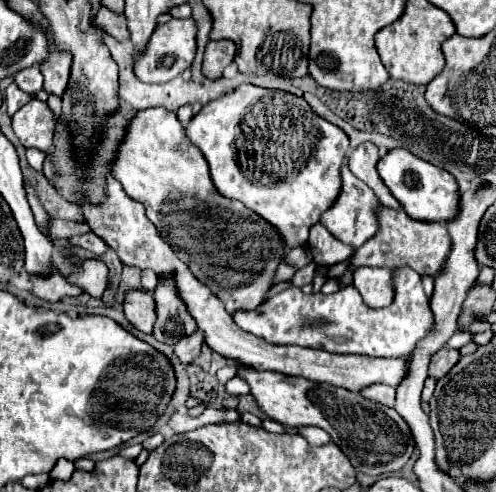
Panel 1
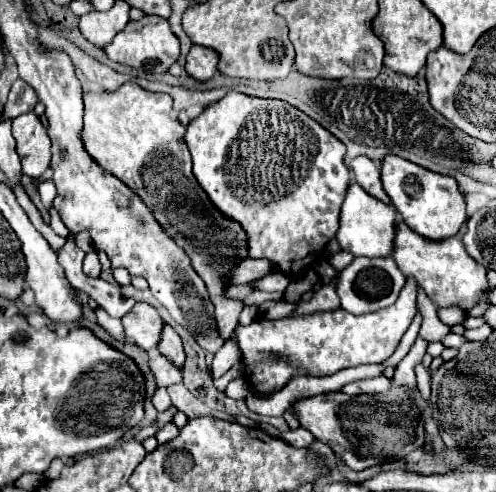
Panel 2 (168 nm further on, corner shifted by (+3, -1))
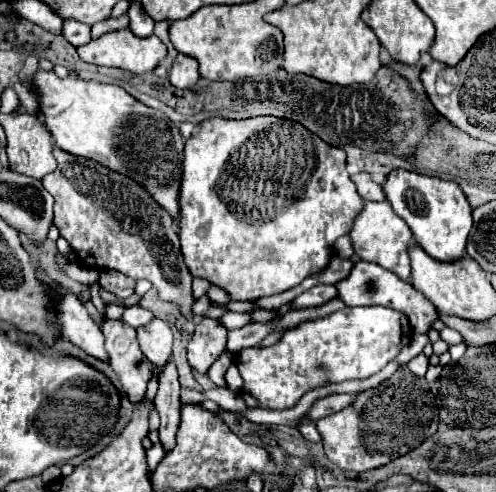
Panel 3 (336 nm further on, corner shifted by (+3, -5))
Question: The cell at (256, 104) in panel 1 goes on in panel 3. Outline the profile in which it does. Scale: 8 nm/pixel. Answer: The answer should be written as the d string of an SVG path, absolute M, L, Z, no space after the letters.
M260 115L260 117L248 117L248 119L224 119L224 117L212 117L198 125L198 131L192 133L190 139L186 139L184 147L184 163L182 163L182 189L180 189L180 243L182 243L182 255L184 263L188 265L190 273L194 277L204 277L212 281L218 287L224 287L234 301L246 301L246 299L260 299L276 293L284 293L296 285L300 285L310 273L322 271L330 257L332 257L332 245L340 235L346 235L352 227L354 217L362 209L362 199L356 191L356 185L346 173L346 153L340 147L328 145L312 131L304 129L300 123L286 121L272 115Z

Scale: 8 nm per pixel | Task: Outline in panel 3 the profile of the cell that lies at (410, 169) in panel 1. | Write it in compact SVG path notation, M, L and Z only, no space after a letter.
M392 169L384 183L392 209L408 223L416 243L434 259L456 261L466 255L466 237L472 229L472 207L454 181L420 175L406 169Z

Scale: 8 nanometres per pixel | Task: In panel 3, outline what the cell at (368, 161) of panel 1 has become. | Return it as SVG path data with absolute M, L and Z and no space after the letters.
M358 173L358 175L352 177L352 181L356 183L358 193L360 193L360 197L362 197L364 201L384 201L384 199L386 199L382 187L372 181L370 173Z

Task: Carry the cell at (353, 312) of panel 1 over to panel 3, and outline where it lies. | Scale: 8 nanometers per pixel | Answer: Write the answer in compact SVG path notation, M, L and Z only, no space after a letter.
M356 307L356 309L340 309L324 319L300 323L280 337L278 343L270 347L248 347L236 355L236 367L244 379L244 387L240 397L248 407L264 407L264 409L288 409L310 389L342 383L348 379L364 379L378 371L382 371L390 361L394 361L402 347L410 343L410 329L402 329L404 315L392 311L388 307Z

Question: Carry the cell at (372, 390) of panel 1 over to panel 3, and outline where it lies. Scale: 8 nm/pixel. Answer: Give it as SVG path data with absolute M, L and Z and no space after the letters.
M328 395L328 397L324 397L324 399L318 399L312 407L310 407L310 411L306 413L312 421L316 421L316 419L320 419L320 417L326 417L326 415L330 415L330 413L336 413L336 411L340 411L340 409L344 409L344 407L348 407L352 401L354 401L354 397L356 395Z

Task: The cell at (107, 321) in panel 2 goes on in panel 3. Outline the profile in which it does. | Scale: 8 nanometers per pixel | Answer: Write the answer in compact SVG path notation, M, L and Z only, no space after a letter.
M102 321L102 333L106 337L106 351L112 369L120 377L120 387L130 401L144 397L148 381L154 377L154 363L148 363L136 341L136 331L124 321Z

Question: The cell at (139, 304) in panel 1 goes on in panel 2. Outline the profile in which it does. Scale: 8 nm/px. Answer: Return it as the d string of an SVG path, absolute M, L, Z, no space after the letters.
M136 303L134 309L122 317L122 323L128 339L144 351L150 351L158 345L160 333L164 329L164 319L148 303Z

